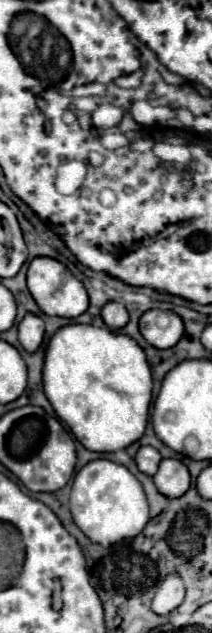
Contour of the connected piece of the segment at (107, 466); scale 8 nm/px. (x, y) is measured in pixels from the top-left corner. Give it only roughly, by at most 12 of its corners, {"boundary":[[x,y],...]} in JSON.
{"boundary":[[92,460],[74,476],[70,512],[100,546],[148,524],[142,484]]}

